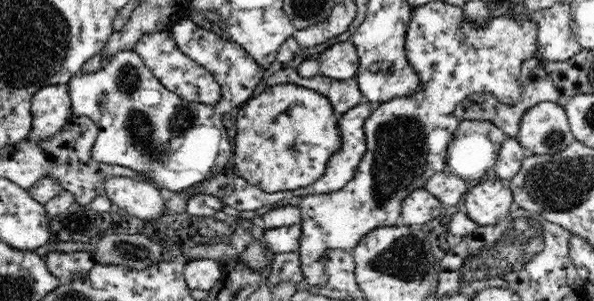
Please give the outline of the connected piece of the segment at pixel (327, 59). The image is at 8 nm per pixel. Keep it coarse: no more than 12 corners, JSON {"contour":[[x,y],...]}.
{"contour":[[350,40],[316,56],[321,75],[354,78],[359,57]]}

